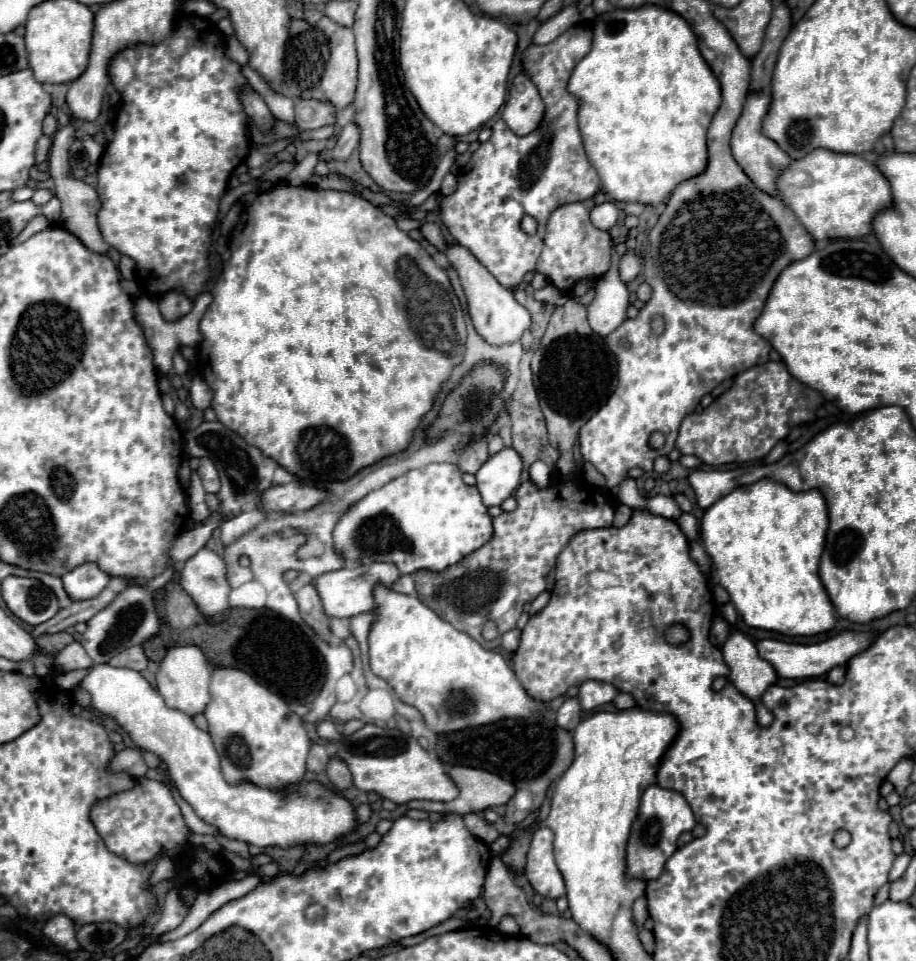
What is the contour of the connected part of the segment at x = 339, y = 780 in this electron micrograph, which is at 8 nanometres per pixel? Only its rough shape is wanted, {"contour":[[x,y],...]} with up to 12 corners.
{"contour":[[337,755],[329,759],[327,775],[337,789],[353,785],[345,761]]}

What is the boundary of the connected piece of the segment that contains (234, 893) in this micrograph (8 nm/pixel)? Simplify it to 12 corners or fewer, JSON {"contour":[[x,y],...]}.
{"contour":[[261,875],[199,893],[189,915],[159,941],[191,933],[221,905],[253,891]]}

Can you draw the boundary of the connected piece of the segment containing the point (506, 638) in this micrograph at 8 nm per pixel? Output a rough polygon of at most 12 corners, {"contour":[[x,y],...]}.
{"contour":[[519,629],[501,635],[501,647],[513,653],[519,645]]}

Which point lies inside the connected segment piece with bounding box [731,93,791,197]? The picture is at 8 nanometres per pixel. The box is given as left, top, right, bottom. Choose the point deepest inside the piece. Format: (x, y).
(762, 159)

